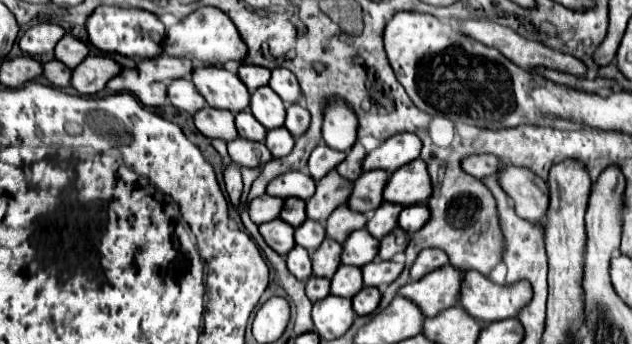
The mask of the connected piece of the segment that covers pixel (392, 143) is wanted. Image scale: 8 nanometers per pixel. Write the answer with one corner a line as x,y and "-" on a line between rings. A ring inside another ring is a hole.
397,133
365,155
363,171
371,169
395,171
401,165
417,159
419,153
421,153
421,141
415,133

